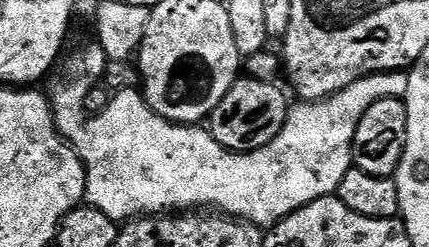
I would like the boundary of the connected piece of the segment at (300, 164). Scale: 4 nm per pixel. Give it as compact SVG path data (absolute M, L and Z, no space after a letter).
M380 72L364 76L347 90L329 96L326 100L297 102L290 107L283 130L267 146L254 152L227 150L208 130L201 126L172 124L167 118L155 114L137 88L114 91L109 105L98 116L89 116L77 87L52 85L51 103L53 120L65 143L76 150L85 167L85 200L88 207L103 210L107 218L128 222L146 214L169 214L174 210L216 210L246 224L272 226L284 216L290 216L305 204L336 193L343 174L354 167L353 143L359 122L375 102L383 98L400 100L407 94L408 75L400 72Z

